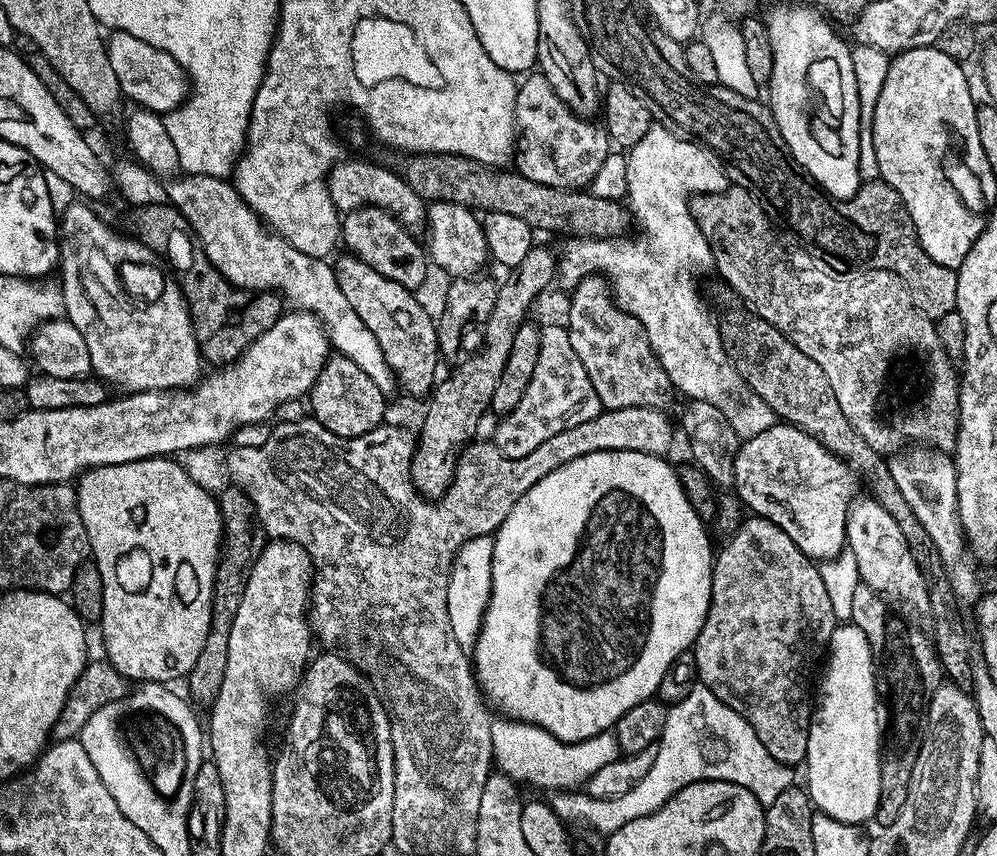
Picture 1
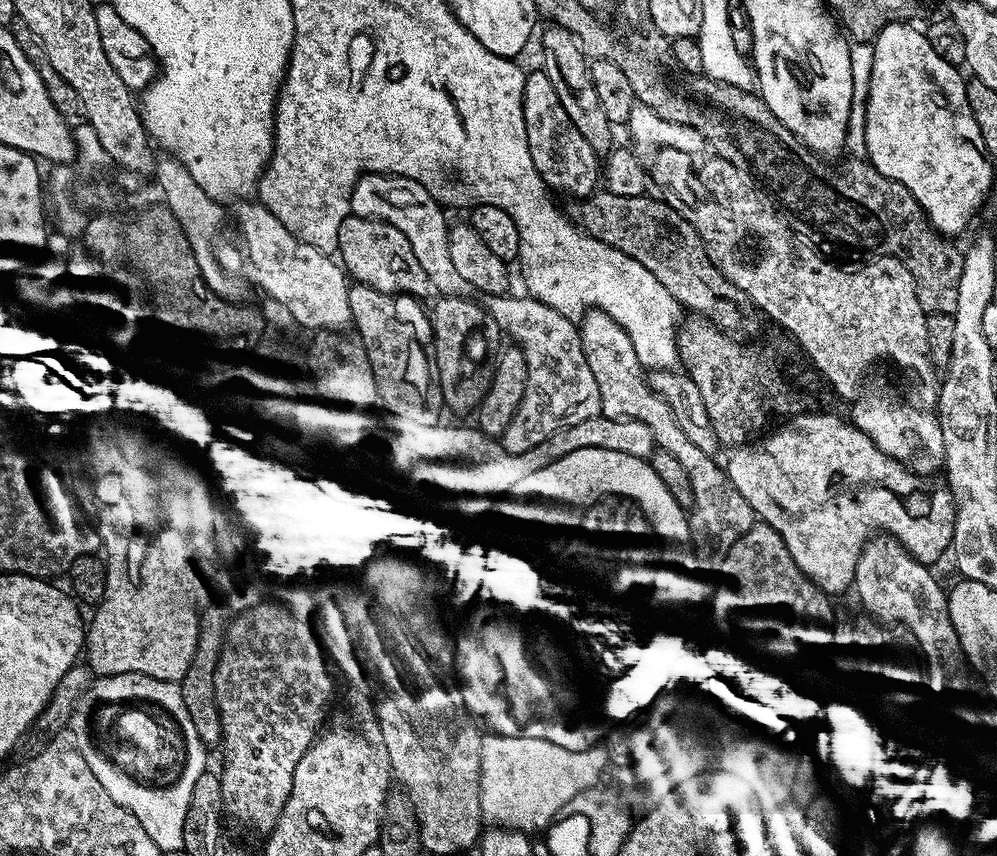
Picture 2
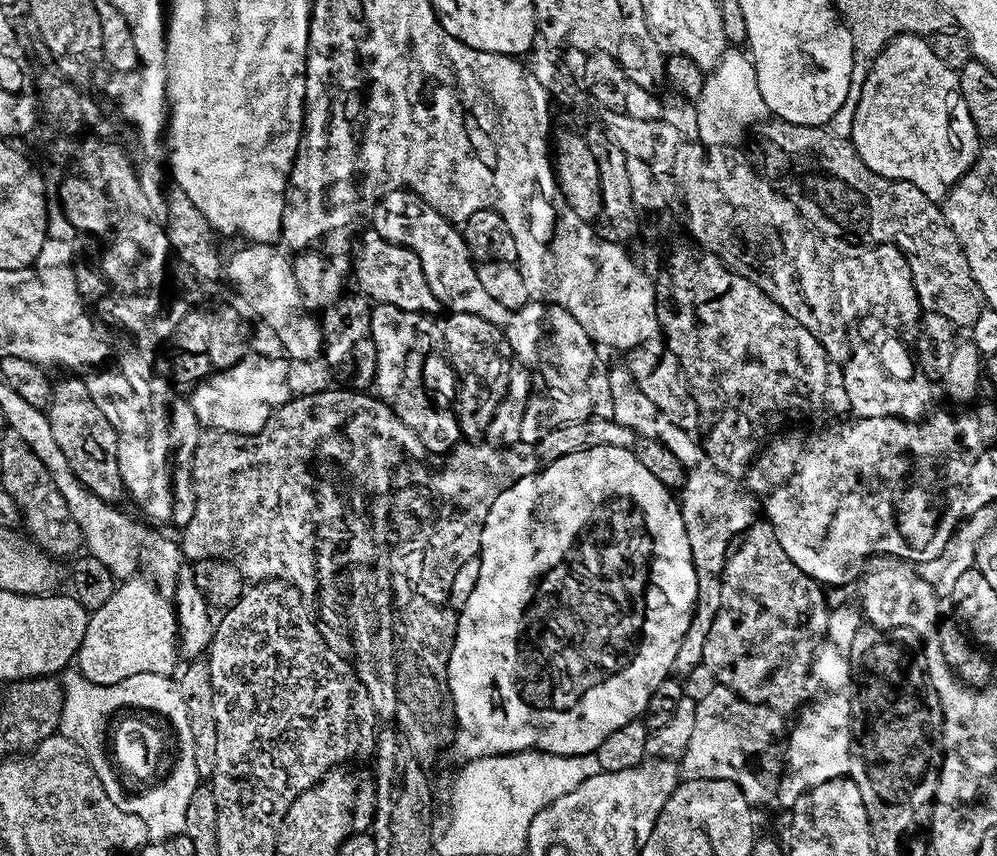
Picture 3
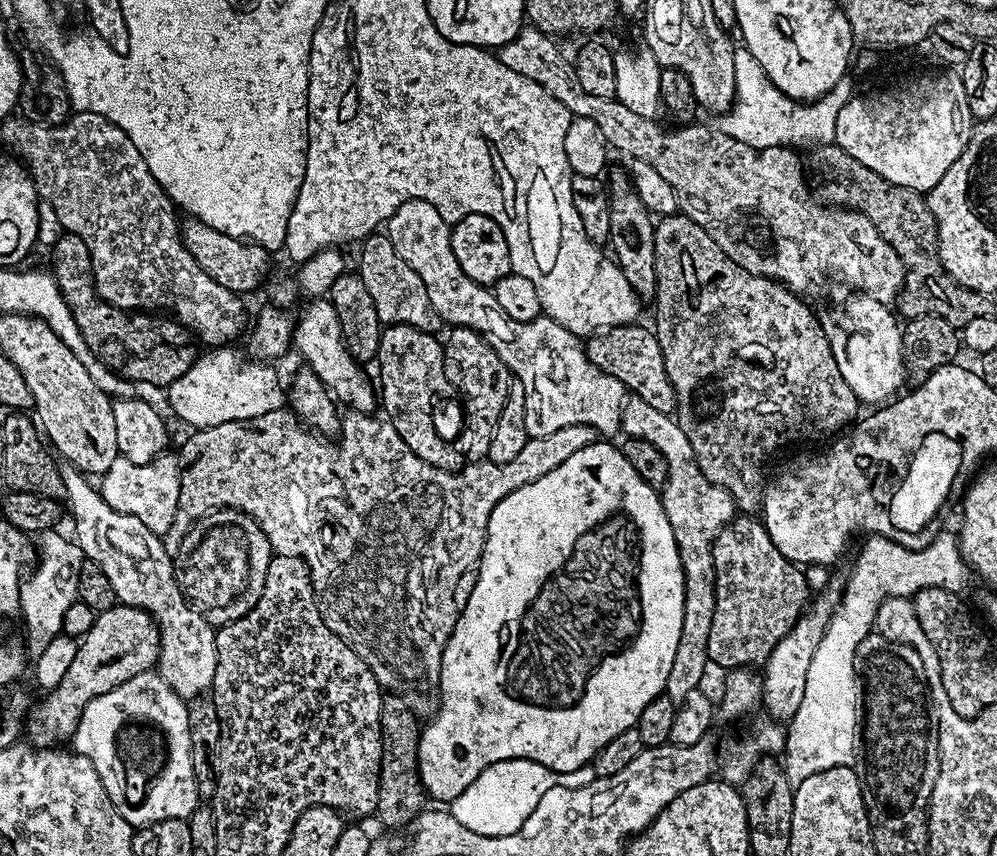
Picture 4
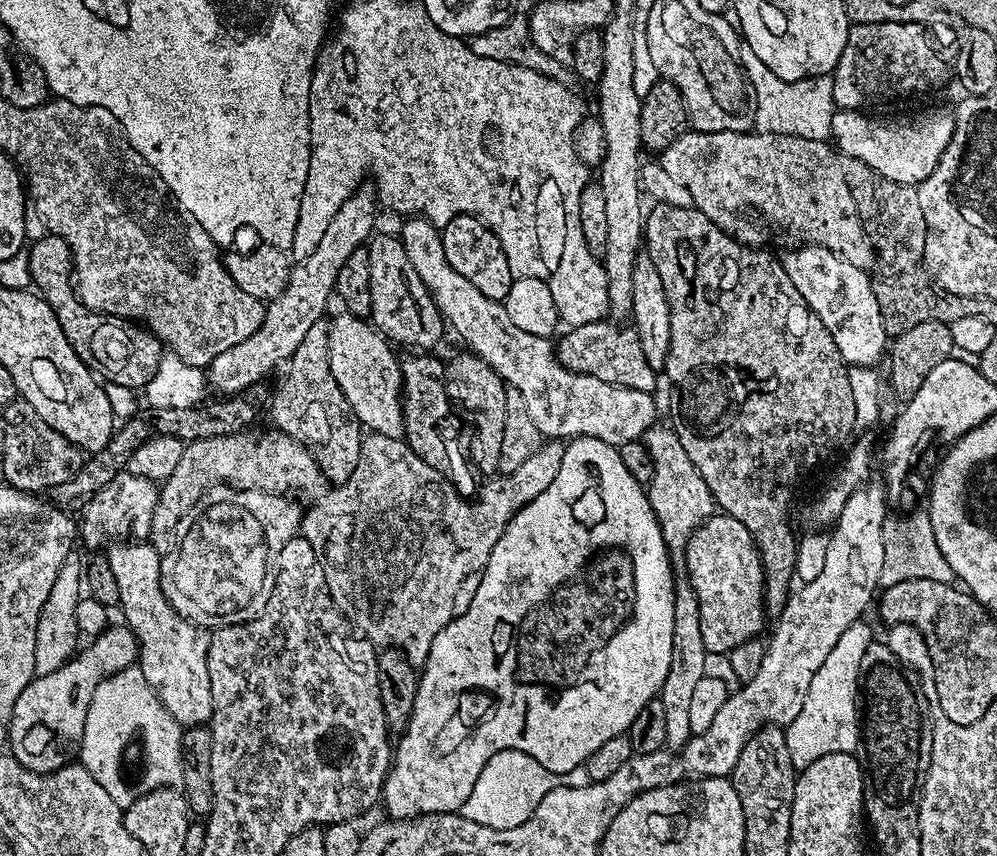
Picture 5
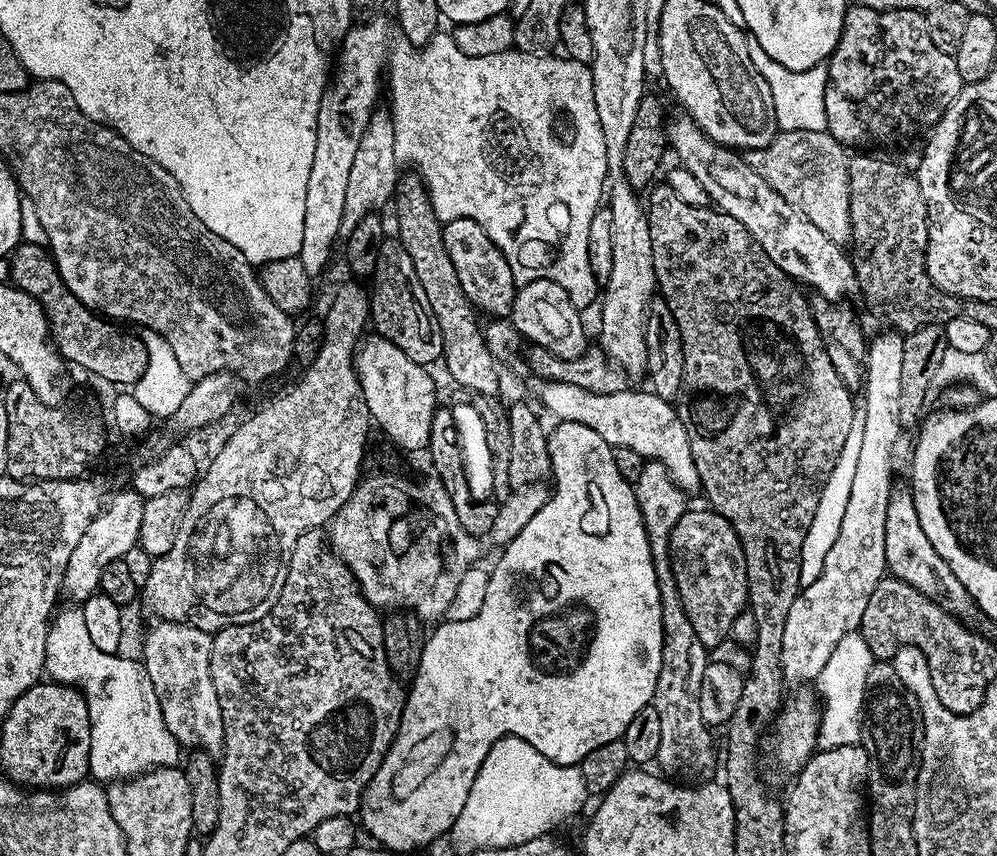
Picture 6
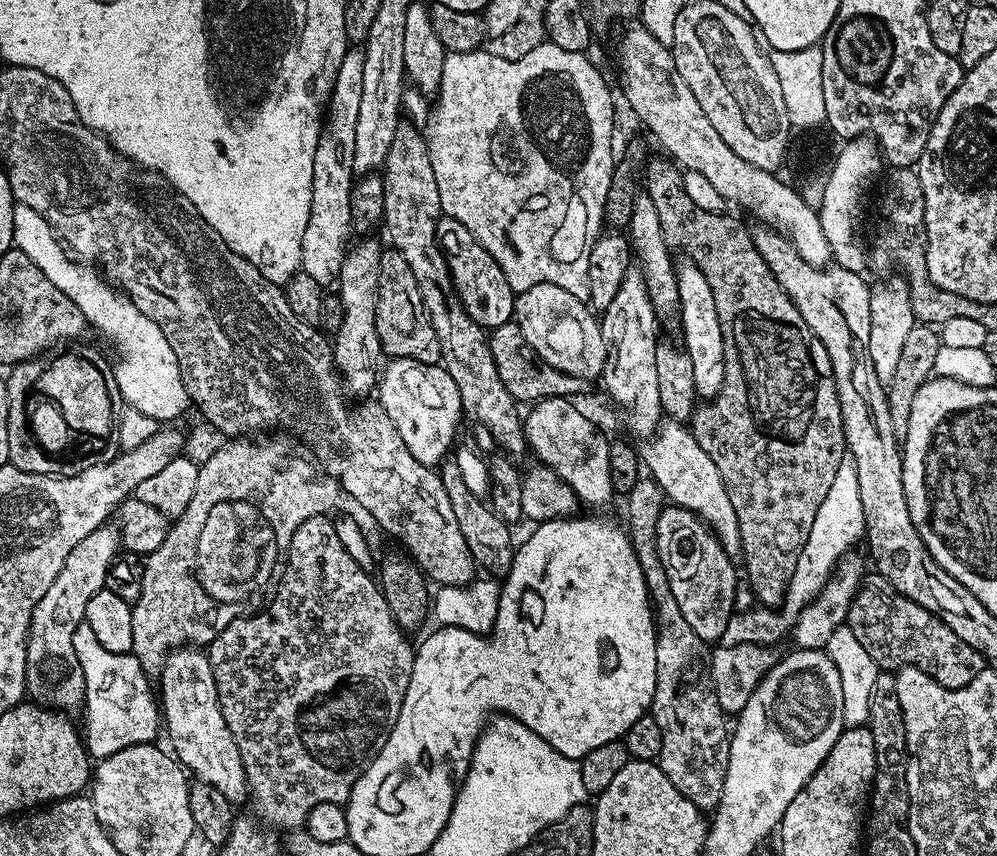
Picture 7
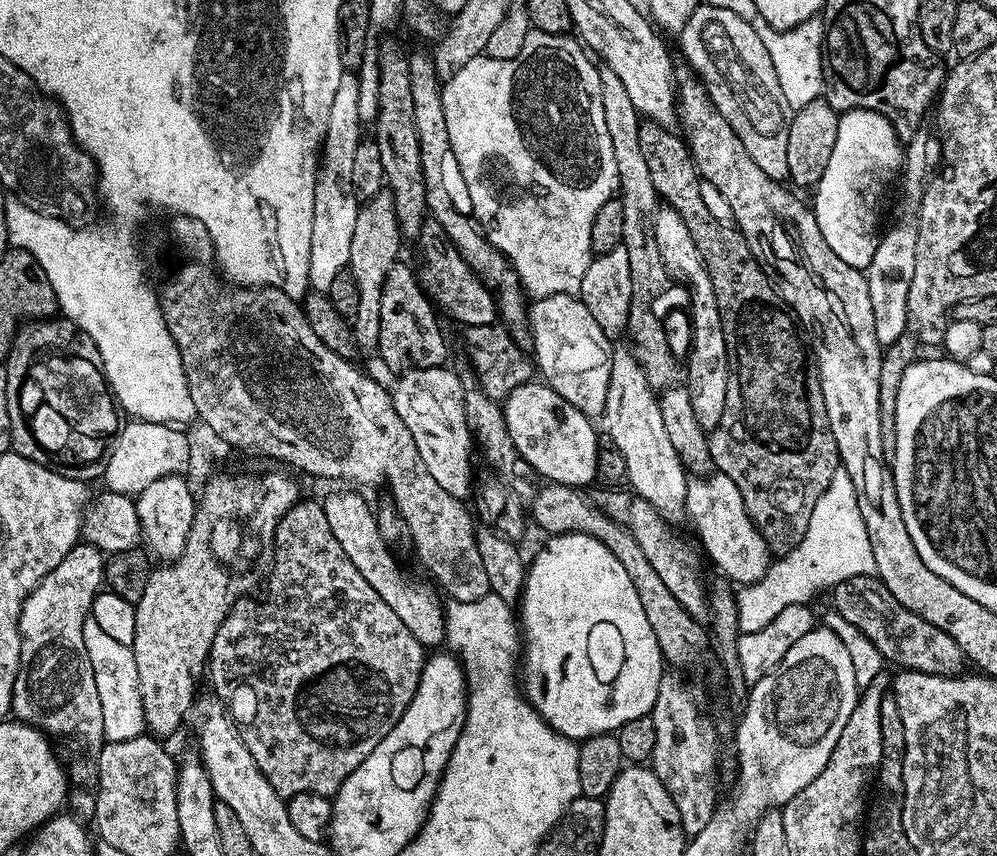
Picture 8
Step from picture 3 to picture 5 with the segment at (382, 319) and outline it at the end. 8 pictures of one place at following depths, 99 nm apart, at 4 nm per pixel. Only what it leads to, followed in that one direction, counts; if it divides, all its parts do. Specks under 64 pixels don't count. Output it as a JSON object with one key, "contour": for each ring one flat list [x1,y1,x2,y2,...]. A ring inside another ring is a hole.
{"contour":[[408,354,400,360,402,377,402,403,404,405,404,436,406,443,434,470,438,470,465,498,472,498,478,492,478,480,473,465,465,449,456,444,448,444,444,437,444,419,448,416,450,397,444,386,444,364,436,361,432,354]]}

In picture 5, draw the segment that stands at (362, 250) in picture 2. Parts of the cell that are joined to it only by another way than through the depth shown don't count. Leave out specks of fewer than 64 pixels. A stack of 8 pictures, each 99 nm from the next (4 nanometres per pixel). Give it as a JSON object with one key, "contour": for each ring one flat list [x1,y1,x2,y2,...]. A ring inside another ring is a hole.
{"contour":[[377,231,366,247,370,258,371,323,393,345,405,344,408,350,432,350,446,332,446,321,436,308,428,287,418,278,399,235]]}

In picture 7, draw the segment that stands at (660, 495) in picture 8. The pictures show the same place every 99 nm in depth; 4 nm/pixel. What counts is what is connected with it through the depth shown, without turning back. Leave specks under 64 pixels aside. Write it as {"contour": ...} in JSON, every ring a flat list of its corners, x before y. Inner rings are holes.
{"contour":[[629,270,614,294,614,302,606,306,599,317,602,338,608,347,608,357,604,363,602,381,608,396,620,407,628,428,636,436,648,438,662,423,662,413,658,402,658,373,654,363,654,350,658,314,648,297,644,277,639,271]]}

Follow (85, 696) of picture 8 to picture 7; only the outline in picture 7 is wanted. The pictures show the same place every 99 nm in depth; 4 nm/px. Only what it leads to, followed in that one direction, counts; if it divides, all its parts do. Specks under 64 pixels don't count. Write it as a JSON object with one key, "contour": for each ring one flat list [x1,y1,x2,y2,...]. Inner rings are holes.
{"contour":[[105,526,86,534,74,550,70,550,54,586,42,594,42,602,34,606,28,631,28,665,26,696,33,704,53,710,79,709,84,703,84,666,80,663,76,627,84,624,86,602,104,587,108,565,122,548,122,537,115,527]]}

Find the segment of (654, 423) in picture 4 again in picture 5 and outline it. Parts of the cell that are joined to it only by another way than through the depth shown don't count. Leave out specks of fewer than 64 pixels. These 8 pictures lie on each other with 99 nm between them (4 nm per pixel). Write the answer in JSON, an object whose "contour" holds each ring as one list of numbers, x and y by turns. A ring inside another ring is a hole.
{"contour":[[668,426,660,427,649,428,642,441,653,458,653,480,646,485,646,491,662,530,662,542,666,542,674,590,672,657,670,670,666,674,666,682,660,688,658,699,662,706,666,706,666,745,669,749,679,750,693,737,690,730,690,694,696,688,698,678,705,676,708,653,702,642,702,626,698,622,698,598,690,586,690,574,686,570,686,546,700,523,714,514,714,501,710,486,702,482,702,474,698,474,694,462,690,462,690,454,686,454,676,431]]}

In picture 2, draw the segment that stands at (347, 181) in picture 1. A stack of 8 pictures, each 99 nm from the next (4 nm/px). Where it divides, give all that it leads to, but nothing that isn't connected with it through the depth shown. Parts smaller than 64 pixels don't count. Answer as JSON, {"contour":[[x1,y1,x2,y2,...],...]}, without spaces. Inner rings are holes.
{"contour":[[369,172,361,176,352,190,351,215,381,220,394,226,394,230,402,230,402,234,406,234,406,242,414,246,414,254,422,270,426,270,426,278,430,278,433,289,440,296,466,296,470,289,466,278,454,270,448,241,450,224,444,221,443,211,445,209,440,201,427,188,404,176,383,176,380,172]]}

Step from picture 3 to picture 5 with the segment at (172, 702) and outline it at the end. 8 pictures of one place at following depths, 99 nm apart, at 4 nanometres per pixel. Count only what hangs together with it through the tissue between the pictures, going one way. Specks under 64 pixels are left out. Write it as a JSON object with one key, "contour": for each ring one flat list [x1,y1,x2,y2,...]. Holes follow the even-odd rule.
{"contour":[[139,666,109,676,98,686,98,690,94,690,78,753,79,763,83,764,86,770,90,770,90,774,94,774,94,779,106,789,110,798,114,798,114,802,118,802,121,810,132,805,132,792,122,784,122,752,126,740,134,730,142,730,148,748,146,782,142,784,146,788,146,794,150,794,155,788,179,785,182,726,168,713,166,706,162,706,158,694,154,694,150,682,146,682]]}

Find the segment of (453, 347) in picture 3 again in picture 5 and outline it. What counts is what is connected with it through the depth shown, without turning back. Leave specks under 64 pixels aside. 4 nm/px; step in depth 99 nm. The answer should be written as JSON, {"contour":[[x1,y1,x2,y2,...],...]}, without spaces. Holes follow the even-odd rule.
{"contour":[[461,350,452,361,444,364,444,386,448,389,449,397,456,399,457,396,464,403,472,419,472,441,466,444,466,448,475,471,485,472,483,475,488,478,497,475,500,471,498,456,502,454,502,430,506,426,508,385,480,356]]}

